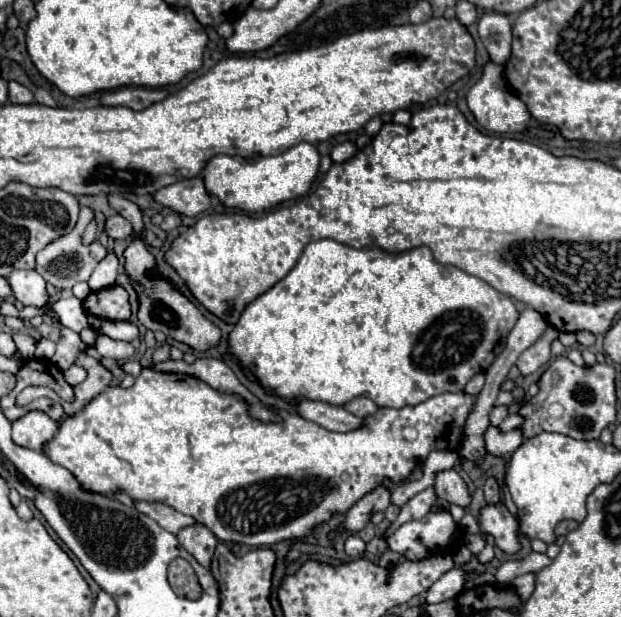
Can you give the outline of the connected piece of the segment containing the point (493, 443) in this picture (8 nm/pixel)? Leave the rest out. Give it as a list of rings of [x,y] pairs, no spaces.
[[[490,425],[488,431],[484,433],[484,439],[486,439],[486,449],[490,455],[508,459],[514,453],[514,449],[518,449],[518,445],[522,443],[522,433],[520,431],[502,433],[498,431],[498,427]]]

